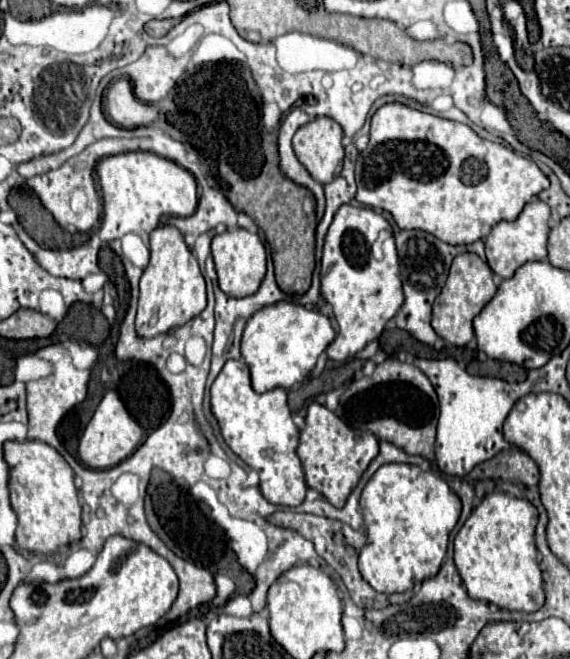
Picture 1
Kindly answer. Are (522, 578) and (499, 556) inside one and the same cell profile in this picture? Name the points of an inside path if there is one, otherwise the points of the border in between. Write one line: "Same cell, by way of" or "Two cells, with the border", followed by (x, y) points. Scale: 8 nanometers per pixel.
Same cell, by way of (503, 573)

